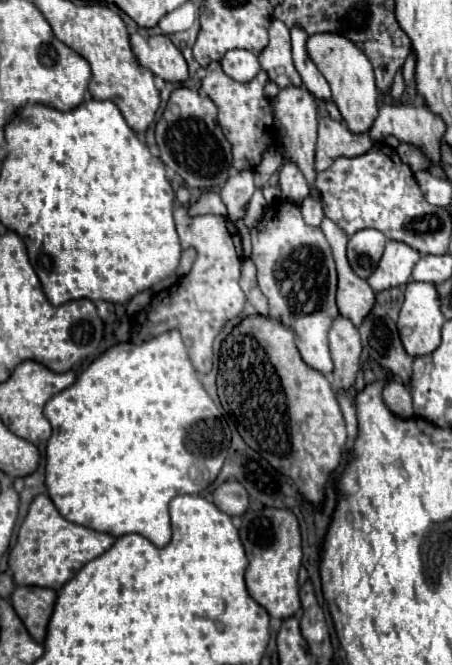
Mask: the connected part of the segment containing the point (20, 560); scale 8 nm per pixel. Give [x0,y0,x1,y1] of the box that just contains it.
[9,495,113,589]

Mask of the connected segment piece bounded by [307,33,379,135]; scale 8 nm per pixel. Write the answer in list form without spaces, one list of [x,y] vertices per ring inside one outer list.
[[[335,33],[311,35],[307,41],[307,53],[309,53],[311,61],[317,65],[317,69],[321,71],[321,75],[327,79],[327,83],[331,87],[331,99],[339,107],[349,131],[355,135],[367,133],[379,113],[377,87],[375,87],[371,61],[365,57],[365,53],[361,49],[351,45],[351,41],[347,41],[345,37],[339,37]]]

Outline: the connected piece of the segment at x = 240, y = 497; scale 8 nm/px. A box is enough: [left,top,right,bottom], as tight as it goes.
[213,481,249,517]

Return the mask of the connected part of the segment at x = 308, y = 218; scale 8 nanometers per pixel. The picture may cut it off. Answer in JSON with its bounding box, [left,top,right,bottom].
[301,197,323,227]

